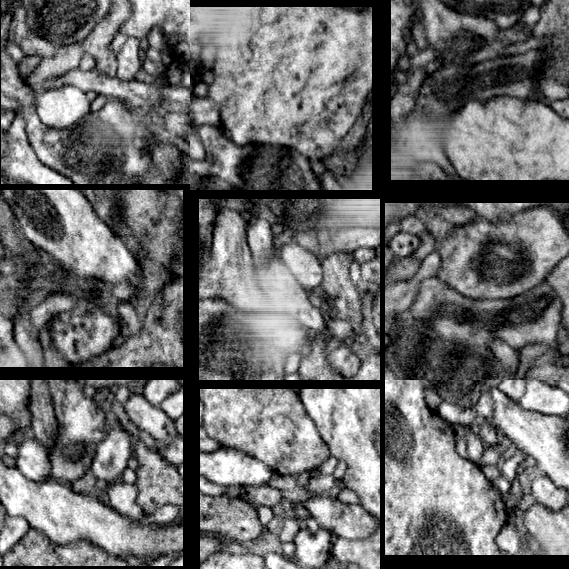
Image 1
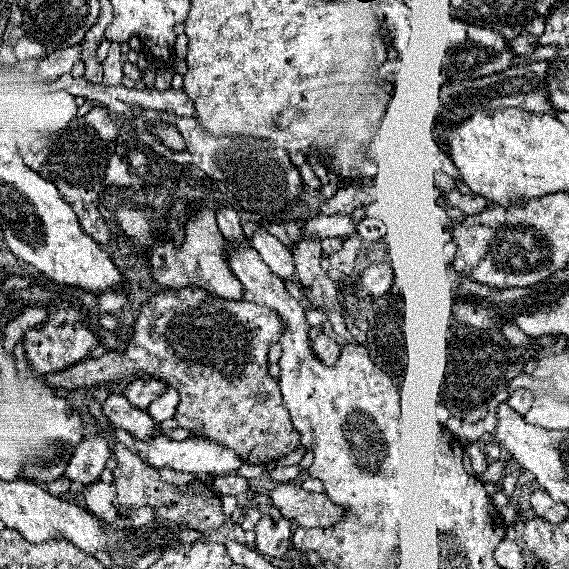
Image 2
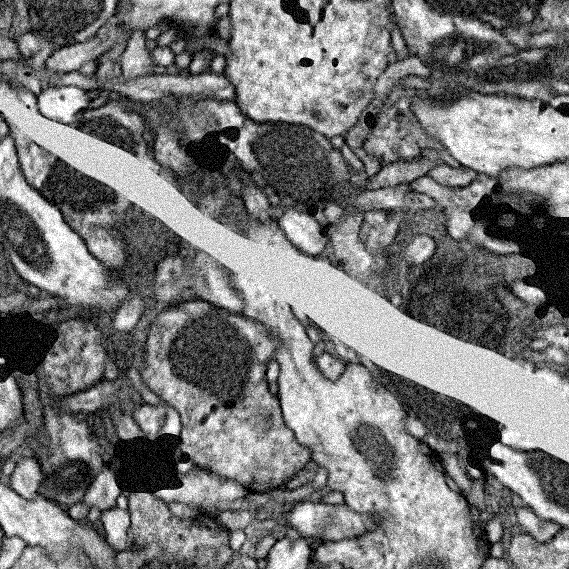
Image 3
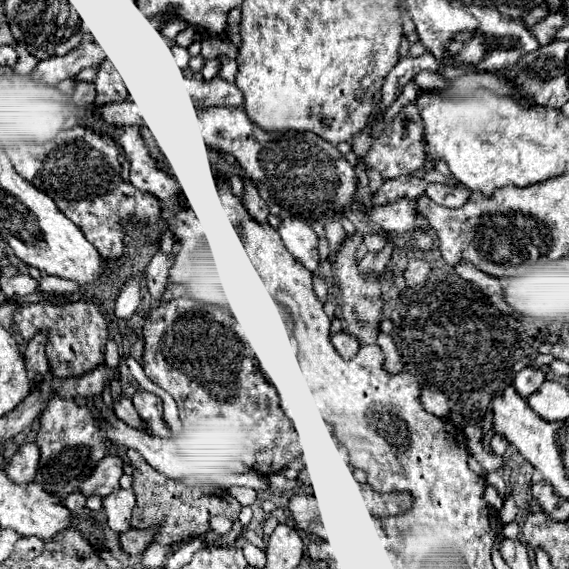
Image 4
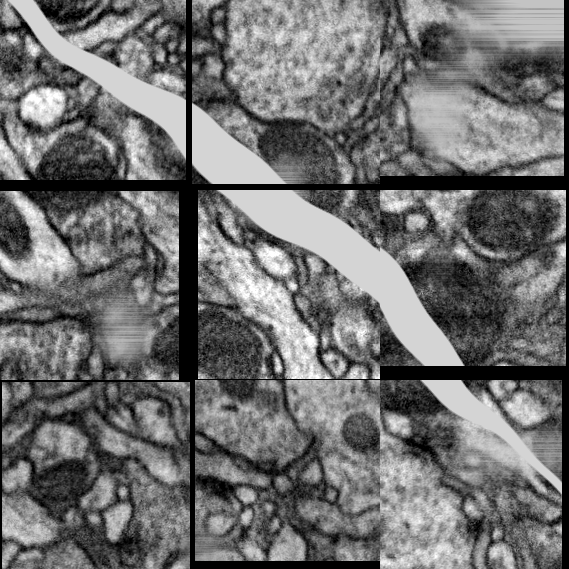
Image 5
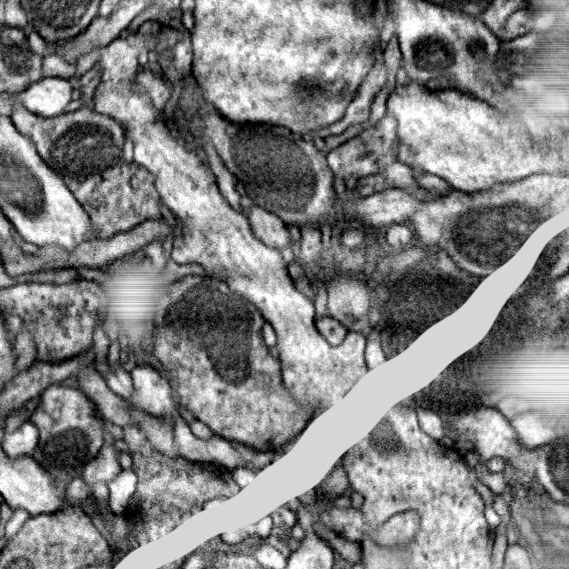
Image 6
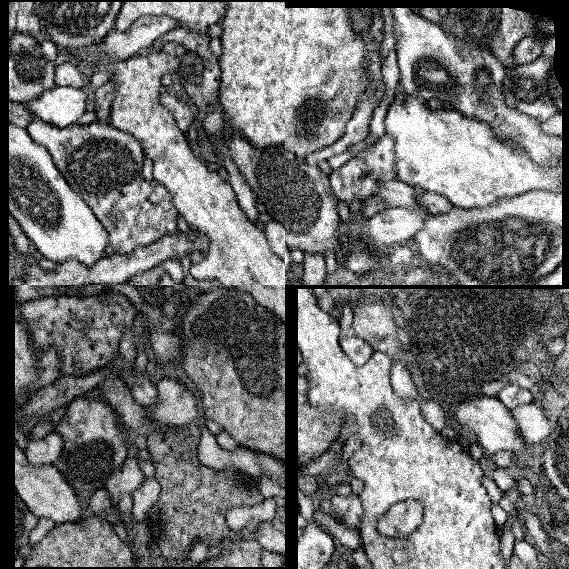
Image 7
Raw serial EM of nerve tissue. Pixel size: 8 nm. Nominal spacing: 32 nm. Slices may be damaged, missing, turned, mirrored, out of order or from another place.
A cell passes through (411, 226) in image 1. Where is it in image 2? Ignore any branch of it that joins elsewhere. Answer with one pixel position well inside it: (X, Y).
(519, 247)

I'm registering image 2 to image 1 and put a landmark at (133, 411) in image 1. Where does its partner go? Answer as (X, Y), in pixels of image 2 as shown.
(113, 412)

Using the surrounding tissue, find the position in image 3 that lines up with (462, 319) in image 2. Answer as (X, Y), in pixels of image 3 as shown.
(460, 288)

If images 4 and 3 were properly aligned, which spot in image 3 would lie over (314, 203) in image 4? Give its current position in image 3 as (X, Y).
(310, 191)

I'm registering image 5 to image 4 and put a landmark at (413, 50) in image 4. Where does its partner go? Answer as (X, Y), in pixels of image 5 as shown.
(398, 38)

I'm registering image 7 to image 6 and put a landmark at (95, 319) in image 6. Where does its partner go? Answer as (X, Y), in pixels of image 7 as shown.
(122, 331)

